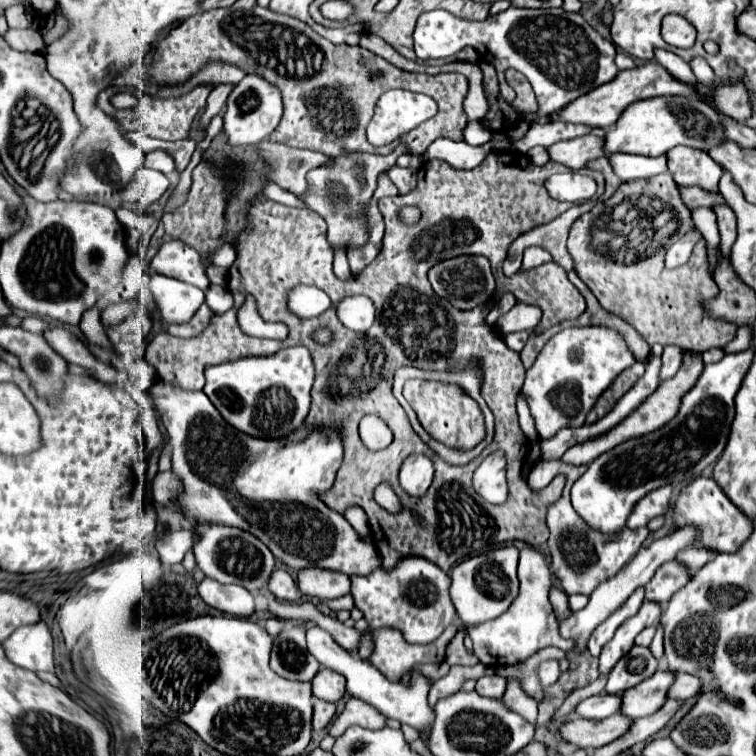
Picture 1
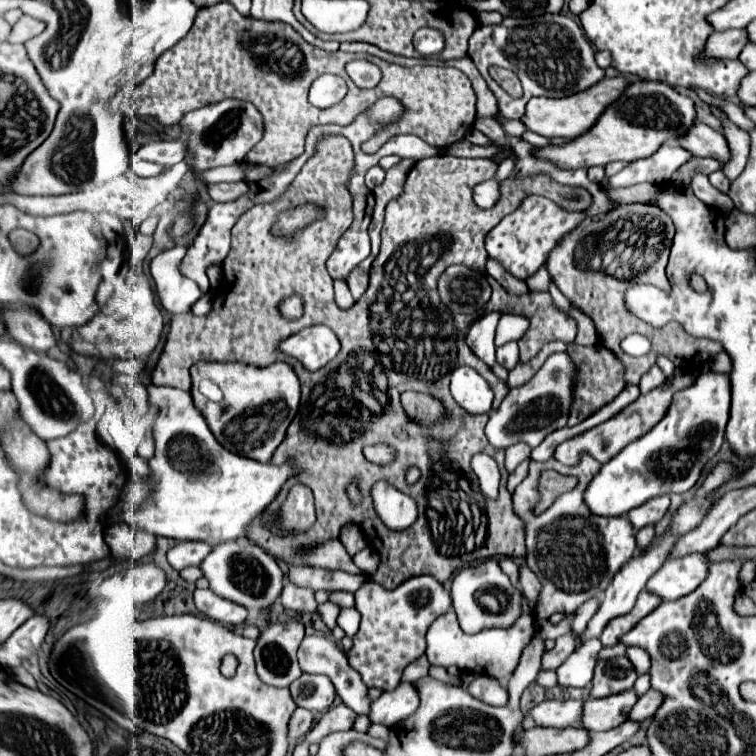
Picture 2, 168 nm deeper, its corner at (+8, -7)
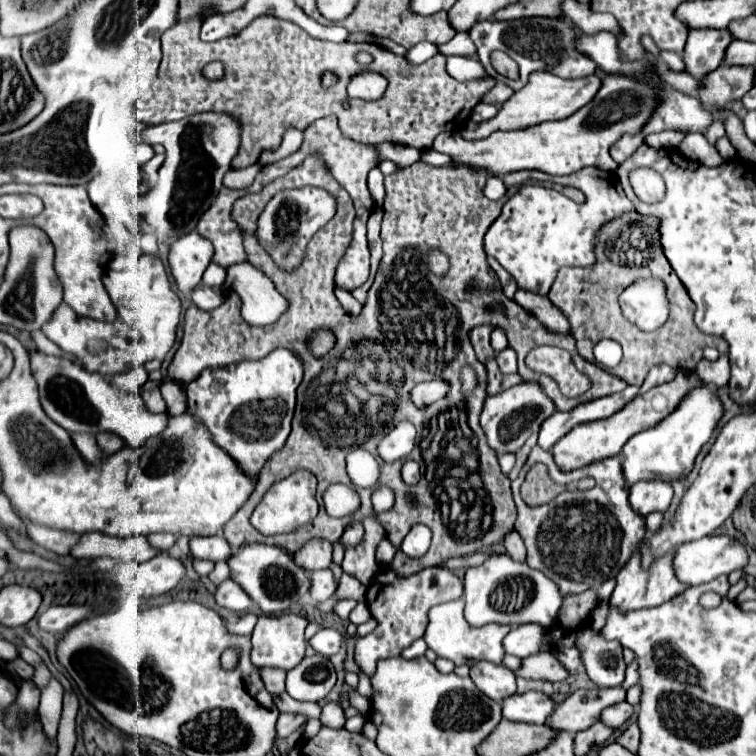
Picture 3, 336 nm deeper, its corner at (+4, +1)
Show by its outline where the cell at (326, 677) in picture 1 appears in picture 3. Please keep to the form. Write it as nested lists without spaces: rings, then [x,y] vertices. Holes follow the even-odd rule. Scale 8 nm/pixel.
[[[321,654],[305,656],[305,660],[297,668],[287,672],[287,694],[301,702],[321,702],[331,692],[333,686],[335,686],[335,668]]]

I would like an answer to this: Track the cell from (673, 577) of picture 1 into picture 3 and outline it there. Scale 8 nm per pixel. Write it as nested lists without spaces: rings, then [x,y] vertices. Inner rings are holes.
[[[705,536],[701,540],[693,540],[693,542],[685,542],[681,546],[675,548],[675,556],[673,556],[673,570],[679,582],[687,584],[687,586],[699,586],[705,584],[721,574],[729,574],[737,568],[743,568],[747,564],[747,552],[745,548],[729,538],[729,536]]]

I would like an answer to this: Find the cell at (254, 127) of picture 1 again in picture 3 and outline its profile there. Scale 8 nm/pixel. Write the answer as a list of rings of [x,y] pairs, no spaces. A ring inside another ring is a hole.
[[[201,112],[183,120],[149,126],[145,128],[145,140],[163,144],[167,158],[159,170],[157,182],[145,194],[139,216],[153,228],[159,240],[173,242],[195,230],[201,214],[217,198],[223,174],[231,168],[231,160],[239,150],[241,122],[237,122],[233,114]]]

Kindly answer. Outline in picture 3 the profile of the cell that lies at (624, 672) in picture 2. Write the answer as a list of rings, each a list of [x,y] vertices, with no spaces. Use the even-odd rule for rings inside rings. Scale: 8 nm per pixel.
[[[585,628],[577,632],[577,644],[583,650],[585,670],[599,688],[619,686],[625,680],[627,664],[619,642],[607,642],[591,628]]]

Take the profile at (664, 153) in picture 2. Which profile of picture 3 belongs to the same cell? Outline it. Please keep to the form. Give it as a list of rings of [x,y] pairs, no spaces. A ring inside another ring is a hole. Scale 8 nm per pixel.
[[[687,134],[681,142],[679,148],[681,156],[685,156],[687,160],[695,160],[701,162],[709,168],[717,168],[721,166],[725,160],[717,154],[717,150],[707,142],[707,138],[703,134]]]

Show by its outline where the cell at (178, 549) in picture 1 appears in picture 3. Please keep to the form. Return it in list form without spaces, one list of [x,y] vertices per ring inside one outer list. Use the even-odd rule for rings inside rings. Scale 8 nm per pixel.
[[[209,536],[209,538],[191,538],[189,540],[189,548],[193,558],[201,558],[201,560],[211,560],[211,562],[219,562],[219,560],[227,560],[231,556],[231,548],[227,544],[227,540],[223,536]]]

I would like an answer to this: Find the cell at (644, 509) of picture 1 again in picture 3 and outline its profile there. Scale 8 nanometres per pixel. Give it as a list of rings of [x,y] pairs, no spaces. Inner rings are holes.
[[[637,482],[633,488],[629,488],[631,508],[641,518],[647,518],[651,512],[665,512],[671,498],[673,488],[669,482]]]

